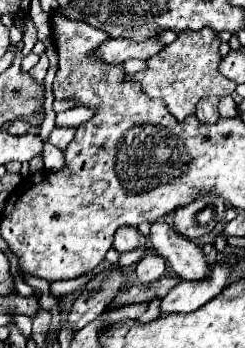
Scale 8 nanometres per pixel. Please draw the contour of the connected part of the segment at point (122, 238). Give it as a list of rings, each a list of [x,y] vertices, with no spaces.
[[[130,225],[120,227],[120,229],[116,231],[116,237],[114,237],[114,249],[116,249],[118,253],[132,251],[132,249],[144,245],[144,243],[146,243],[146,237],[138,231],[138,227],[130,227]]]

